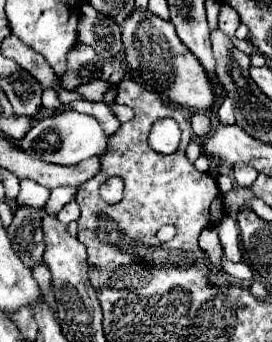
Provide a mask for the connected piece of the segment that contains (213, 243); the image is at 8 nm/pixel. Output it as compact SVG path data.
M207 227L207 229L201 231L199 247L205 251L205 255L209 257L211 265L213 265L215 269L221 269L221 263L223 263L223 247L221 247L221 243L219 243L219 237L217 237L215 227Z

